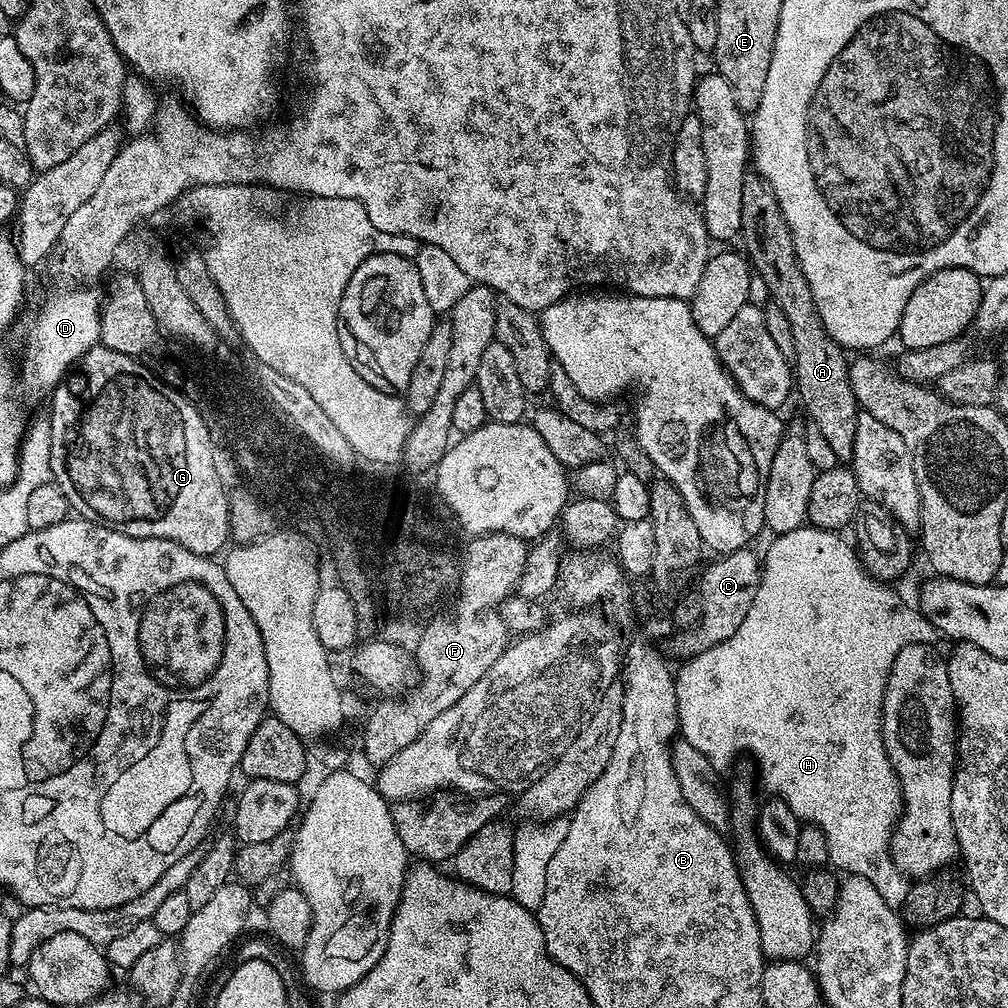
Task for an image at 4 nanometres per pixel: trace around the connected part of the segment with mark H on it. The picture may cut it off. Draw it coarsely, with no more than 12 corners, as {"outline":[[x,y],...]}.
{"outline":[[781,532],[675,673],[683,740],[906,902],[884,695],[909,601]]}

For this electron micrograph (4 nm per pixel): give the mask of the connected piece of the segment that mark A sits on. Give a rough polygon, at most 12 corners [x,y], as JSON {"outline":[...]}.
{"outline":[[752,170],[740,236],[794,334],[794,388],[837,461],[862,409],[778,198]]}

